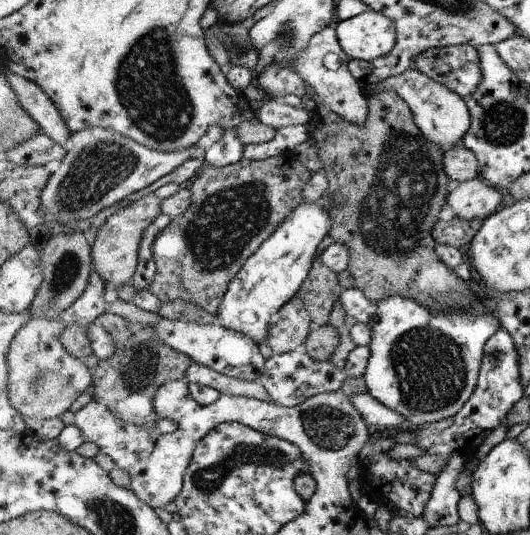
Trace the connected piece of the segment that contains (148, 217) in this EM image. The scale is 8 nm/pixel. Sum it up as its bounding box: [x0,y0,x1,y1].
[94,192,163,299]

